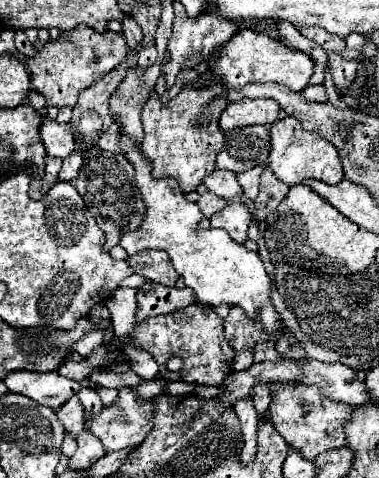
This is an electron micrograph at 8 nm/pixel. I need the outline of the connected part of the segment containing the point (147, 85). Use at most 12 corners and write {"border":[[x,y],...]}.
{"border":[[161,65],[131,67],[109,109],[121,135],[143,139],[141,109]]}

